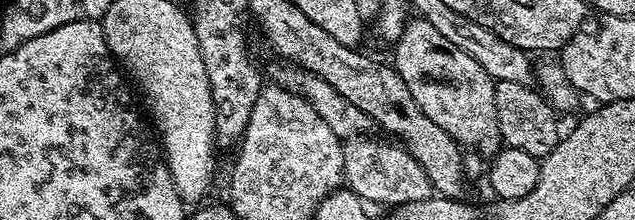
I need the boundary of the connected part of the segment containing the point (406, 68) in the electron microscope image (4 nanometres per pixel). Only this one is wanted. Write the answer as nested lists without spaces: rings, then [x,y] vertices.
[[[422,19],[408,20],[393,50],[394,69],[409,87],[420,111],[464,150],[476,149],[484,159],[494,157],[503,145],[497,121],[496,80],[490,77],[481,63],[456,44],[449,43],[432,23]]]

